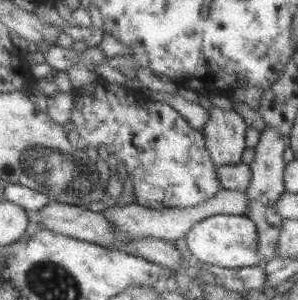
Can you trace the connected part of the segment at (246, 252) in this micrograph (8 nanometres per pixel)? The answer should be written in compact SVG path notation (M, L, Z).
M245 214L211 215L196 222L185 236L194 261L225 268L252 267L263 263L263 257L258 251L257 225Z

